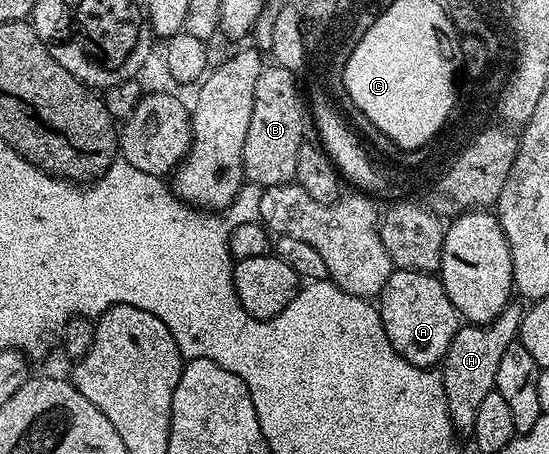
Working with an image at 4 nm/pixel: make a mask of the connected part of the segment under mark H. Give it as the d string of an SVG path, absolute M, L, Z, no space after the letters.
M511 301L490 323L459 326L452 345L448 345L440 374L455 432L473 432L476 413L484 397L488 397L488 393L494 390L496 365L500 365L500 357L504 357L504 349L508 349L508 345L519 338L524 314L524 307L521 305L523 306L521 302Z

